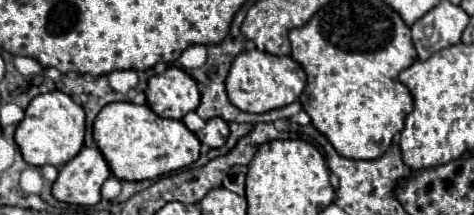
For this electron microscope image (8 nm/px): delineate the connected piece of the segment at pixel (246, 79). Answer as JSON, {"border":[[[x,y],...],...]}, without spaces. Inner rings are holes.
{"border":[[[259,50],[241,52],[227,76],[227,96],[229,100],[245,112],[269,112],[295,102],[305,88],[305,72],[291,56],[273,56]]]}

